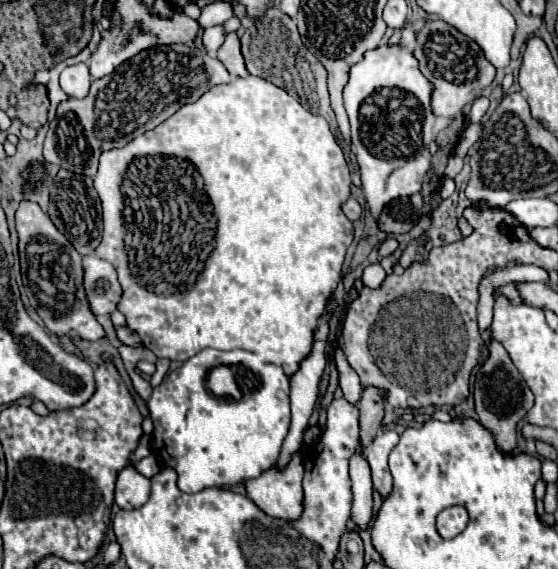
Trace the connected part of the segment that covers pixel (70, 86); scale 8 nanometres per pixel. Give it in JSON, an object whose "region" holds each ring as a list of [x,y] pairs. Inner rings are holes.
{"region":[[[77,63],[63,69],[63,91],[69,97],[83,99],[89,93],[89,85],[91,85],[91,75],[85,63]]]}

